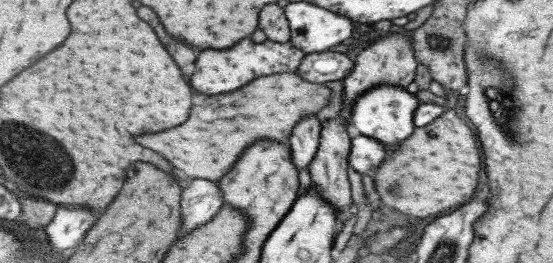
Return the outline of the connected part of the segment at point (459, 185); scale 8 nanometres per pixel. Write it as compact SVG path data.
M445 111L433 123L415 127L409 139L405 139L405 143L401 143L397 151L393 151L375 169L375 189L383 205L423 219L449 207L467 203L473 197L479 161L479 147L473 131L459 117L455 117L453 111Z

